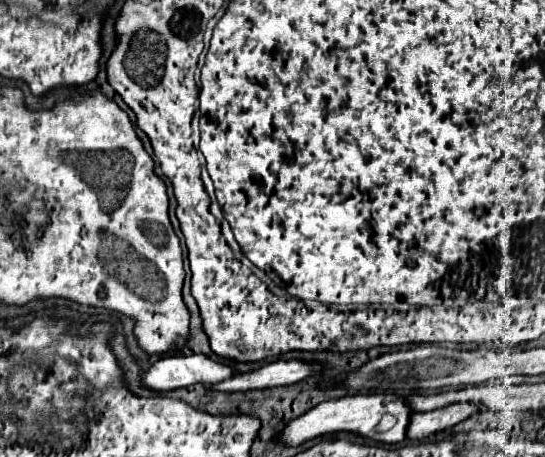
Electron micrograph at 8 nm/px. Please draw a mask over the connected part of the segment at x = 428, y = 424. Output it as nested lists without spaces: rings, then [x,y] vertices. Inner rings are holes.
[[[463,401],[463,403],[451,403],[447,407],[435,409],[435,411],[425,411],[425,413],[413,413],[411,417],[411,425],[407,427],[407,437],[413,441],[421,441],[437,431],[449,429],[455,423],[471,417],[473,413],[481,411],[483,407],[471,401]]]

